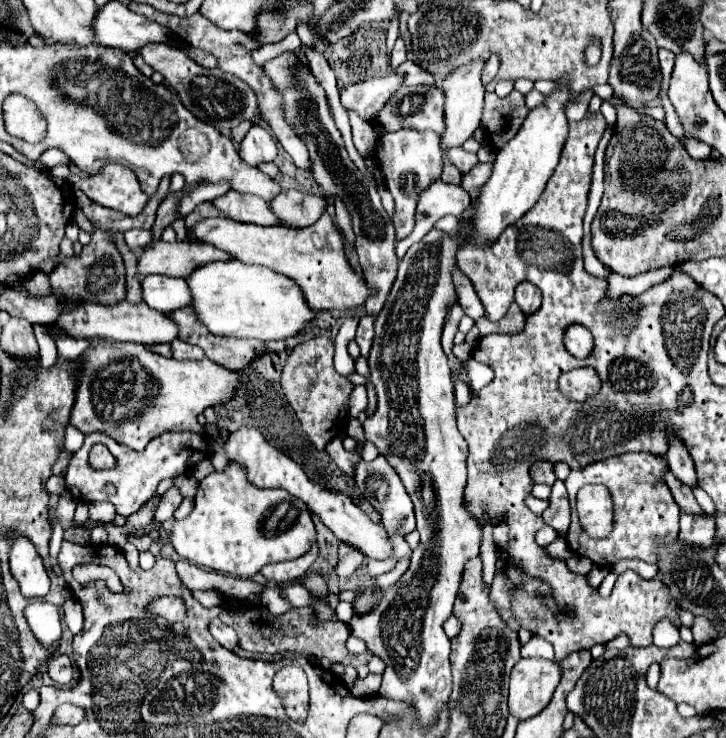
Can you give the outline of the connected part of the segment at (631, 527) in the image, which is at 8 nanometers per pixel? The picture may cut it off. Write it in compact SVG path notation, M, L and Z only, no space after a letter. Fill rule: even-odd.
M620 454L608 460L586 464L580 470L572 470L566 478L566 488L570 496L571 524L566 540L572 552L582 554L590 558L594 564L608 566L618 560L644 560L644 562L656 562L658 556L654 552L654 538L664 538L666 542L672 542L678 536L678 514L680 508L676 508L676 502L672 500L672 494L668 492L668 486L662 478L666 470L666 460L654 454ZM586 484L604 484L616 498L616 524L614 532L608 538L590 540L582 530L576 510L576 495L578 490Z

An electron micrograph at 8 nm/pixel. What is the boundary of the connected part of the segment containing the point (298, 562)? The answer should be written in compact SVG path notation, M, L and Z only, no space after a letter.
M314 544L304 556L292 560L292 562L282 562L282 564L270 564L266 568L262 568L262 576L268 582L296 582L318 558L318 544Z

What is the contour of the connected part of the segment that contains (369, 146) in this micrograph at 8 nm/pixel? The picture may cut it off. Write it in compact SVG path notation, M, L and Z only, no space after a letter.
M350 112L350 124L352 124L352 134L354 134L354 146L363 157L367 157L378 142L378 134L376 134L374 126L364 122L354 112Z

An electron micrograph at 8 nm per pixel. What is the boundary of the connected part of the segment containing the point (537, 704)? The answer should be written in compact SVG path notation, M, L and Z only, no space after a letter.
M528 658L520 660L510 672L510 714L520 722L540 714L560 682L556 660Z

